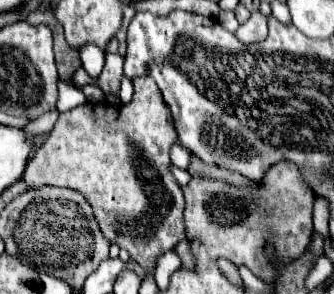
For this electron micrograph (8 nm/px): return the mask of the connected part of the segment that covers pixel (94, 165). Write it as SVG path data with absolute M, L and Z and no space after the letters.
M151 76L133 78L133 86L135 94L129 104L107 106L87 102L83 106L75 106L73 110L61 112L49 140L27 164L23 180L27 184L27 190L59 186L81 192L91 204L105 240L117 244L119 248L125 248L131 260L151 270L163 252L173 250L179 242L185 240L185 200L181 186L169 170L169 150L177 142L177 132L167 120L167 106L161 98L161 92Z

